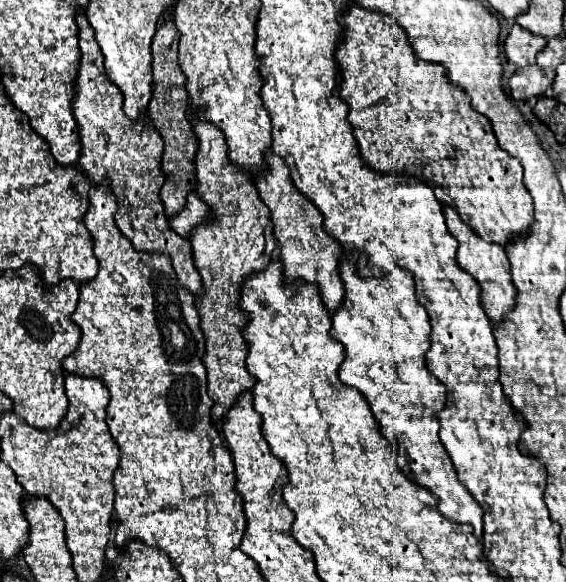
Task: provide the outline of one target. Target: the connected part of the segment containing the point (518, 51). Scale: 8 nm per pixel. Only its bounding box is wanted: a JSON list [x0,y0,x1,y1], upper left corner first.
[505,24,547,66]

